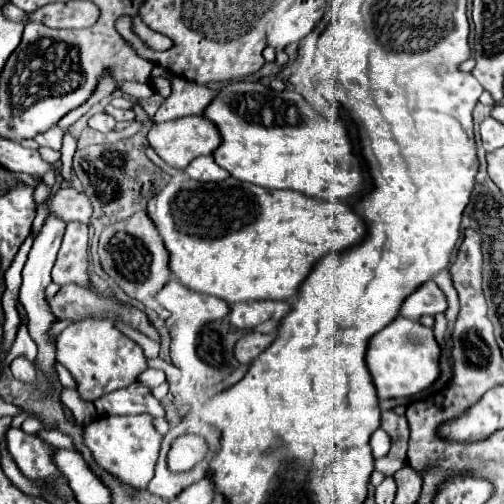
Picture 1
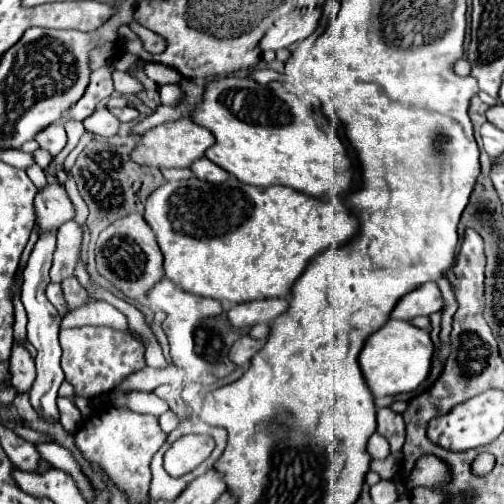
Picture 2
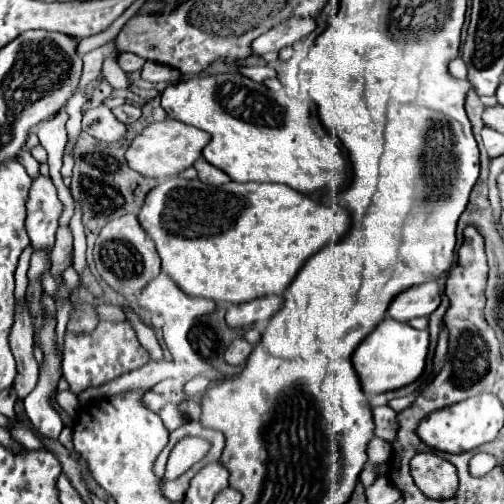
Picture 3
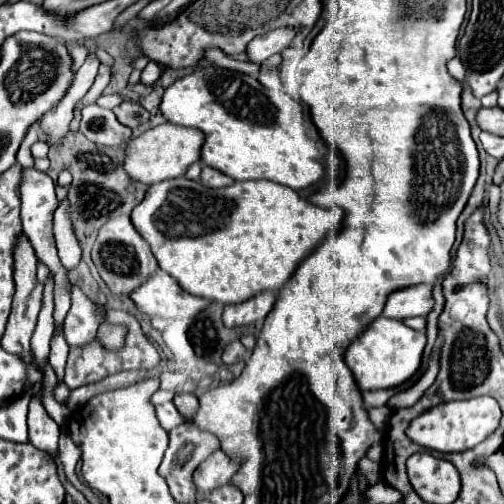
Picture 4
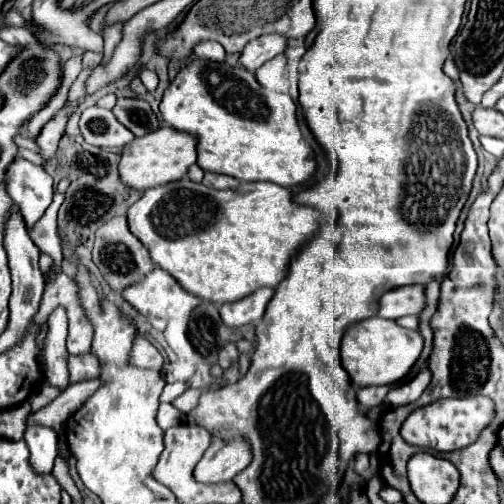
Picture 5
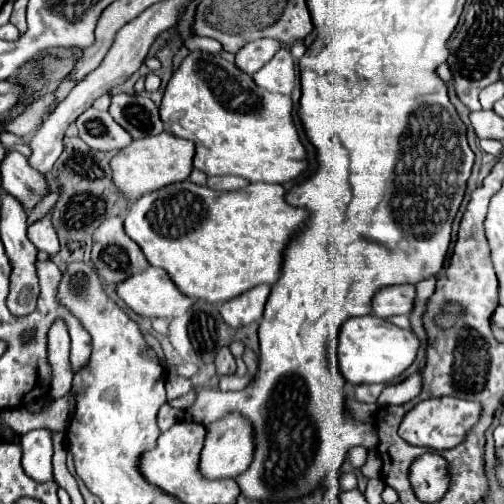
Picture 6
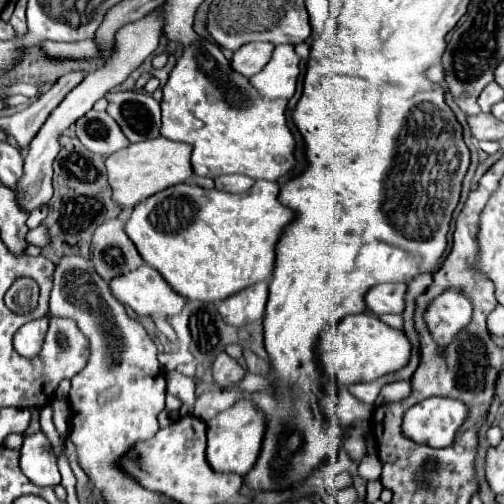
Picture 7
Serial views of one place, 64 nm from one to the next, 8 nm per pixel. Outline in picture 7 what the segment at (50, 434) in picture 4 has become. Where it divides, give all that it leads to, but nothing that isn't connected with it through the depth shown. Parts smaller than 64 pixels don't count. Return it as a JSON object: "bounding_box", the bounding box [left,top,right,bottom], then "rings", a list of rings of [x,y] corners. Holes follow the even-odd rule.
{"bounding_box":[20,430,60,486],"rings":[[[42,430],[24,436],[24,444],[20,448],[20,468],[36,486],[60,484],[56,456]]]}

